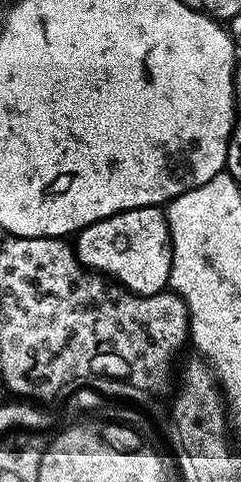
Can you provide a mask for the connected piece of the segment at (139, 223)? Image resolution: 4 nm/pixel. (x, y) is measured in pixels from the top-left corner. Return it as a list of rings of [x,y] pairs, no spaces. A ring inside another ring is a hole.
[[[147,205],[137,209],[127,209],[118,215],[110,215],[98,223],[90,223],[74,237],[76,257],[88,269],[103,273],[105,277],[123,285],[140,297],[163,293],[169,288],[168,280],[172,270],[172,240],[168,226],[167,212],[161,206]]]

